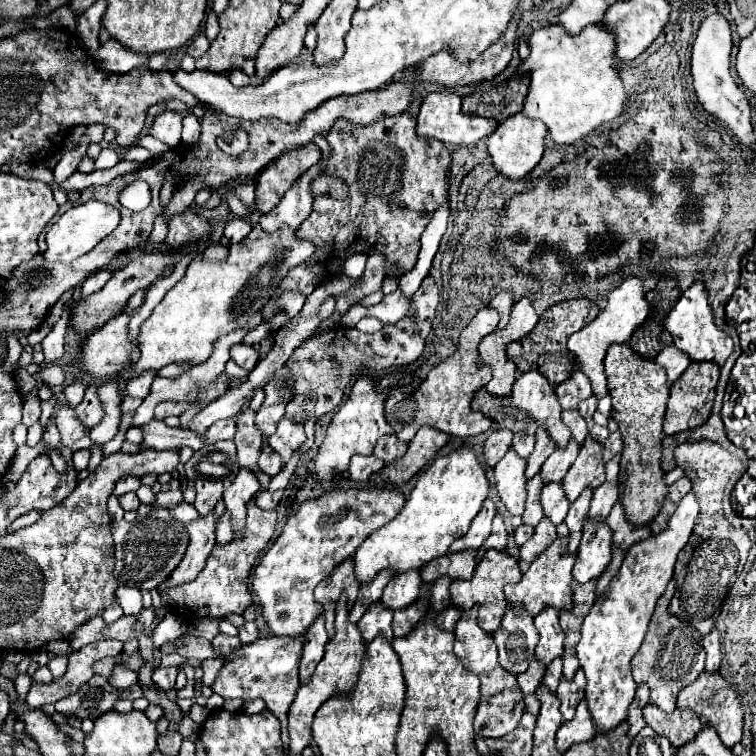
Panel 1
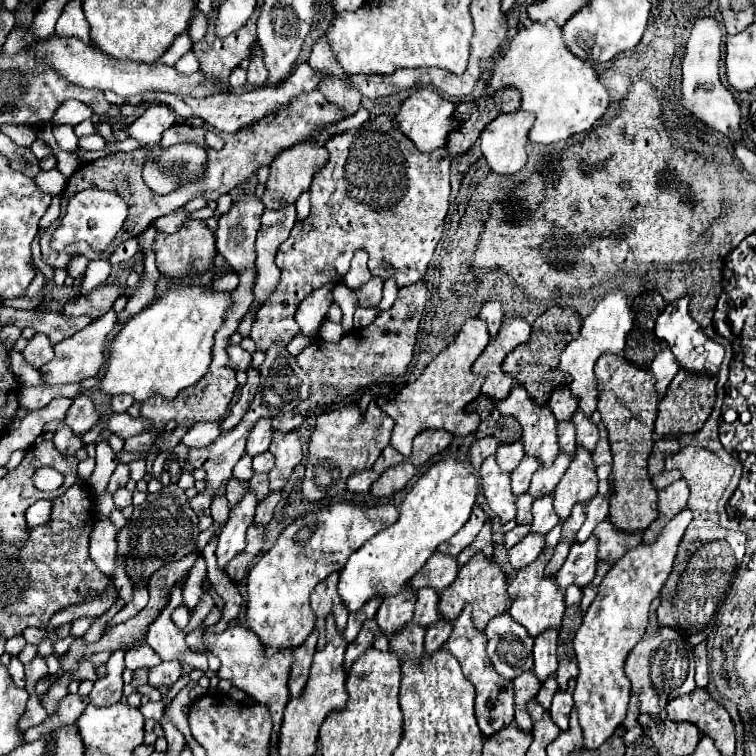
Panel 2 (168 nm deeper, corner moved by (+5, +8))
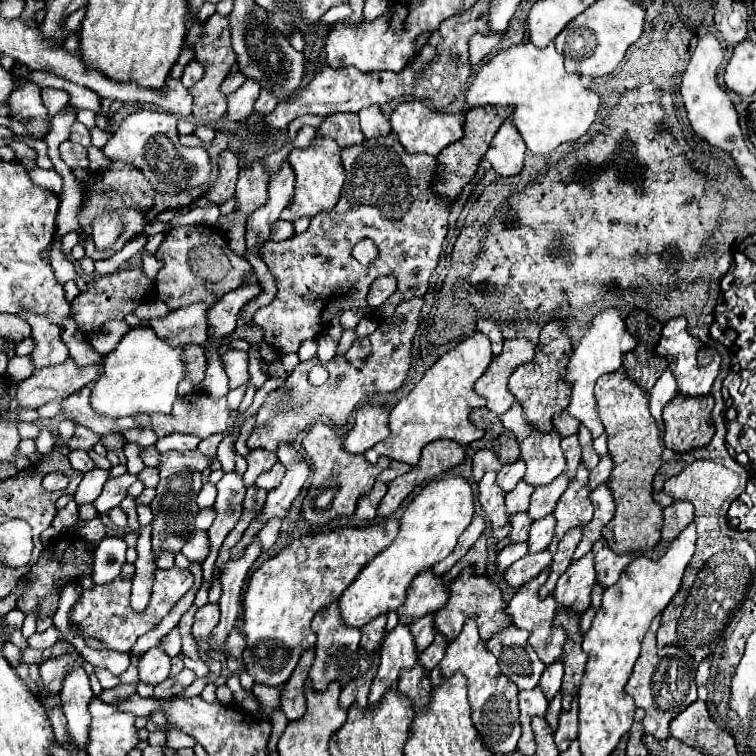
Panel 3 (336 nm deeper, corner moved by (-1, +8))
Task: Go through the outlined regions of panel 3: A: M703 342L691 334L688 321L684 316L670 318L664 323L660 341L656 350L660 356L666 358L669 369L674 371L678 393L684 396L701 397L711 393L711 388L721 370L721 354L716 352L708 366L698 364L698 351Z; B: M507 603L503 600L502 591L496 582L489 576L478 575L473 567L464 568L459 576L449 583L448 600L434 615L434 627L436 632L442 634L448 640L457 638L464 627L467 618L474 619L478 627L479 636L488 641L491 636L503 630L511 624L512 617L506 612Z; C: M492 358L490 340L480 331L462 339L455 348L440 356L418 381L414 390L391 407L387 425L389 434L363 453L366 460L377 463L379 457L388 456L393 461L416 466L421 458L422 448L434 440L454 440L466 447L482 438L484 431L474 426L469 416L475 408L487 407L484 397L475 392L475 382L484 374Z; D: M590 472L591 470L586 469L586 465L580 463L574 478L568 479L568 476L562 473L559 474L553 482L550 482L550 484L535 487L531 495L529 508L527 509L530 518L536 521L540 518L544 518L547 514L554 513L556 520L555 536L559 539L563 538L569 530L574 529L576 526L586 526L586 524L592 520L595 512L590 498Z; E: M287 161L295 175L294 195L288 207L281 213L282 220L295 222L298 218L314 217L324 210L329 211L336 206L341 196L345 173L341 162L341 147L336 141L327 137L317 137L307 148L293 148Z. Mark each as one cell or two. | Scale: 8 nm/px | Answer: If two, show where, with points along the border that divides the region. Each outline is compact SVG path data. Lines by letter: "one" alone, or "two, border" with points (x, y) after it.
A: one
B: one
C: one
D: two, border (569, 479), (554, 506), (554, 512)
E: one

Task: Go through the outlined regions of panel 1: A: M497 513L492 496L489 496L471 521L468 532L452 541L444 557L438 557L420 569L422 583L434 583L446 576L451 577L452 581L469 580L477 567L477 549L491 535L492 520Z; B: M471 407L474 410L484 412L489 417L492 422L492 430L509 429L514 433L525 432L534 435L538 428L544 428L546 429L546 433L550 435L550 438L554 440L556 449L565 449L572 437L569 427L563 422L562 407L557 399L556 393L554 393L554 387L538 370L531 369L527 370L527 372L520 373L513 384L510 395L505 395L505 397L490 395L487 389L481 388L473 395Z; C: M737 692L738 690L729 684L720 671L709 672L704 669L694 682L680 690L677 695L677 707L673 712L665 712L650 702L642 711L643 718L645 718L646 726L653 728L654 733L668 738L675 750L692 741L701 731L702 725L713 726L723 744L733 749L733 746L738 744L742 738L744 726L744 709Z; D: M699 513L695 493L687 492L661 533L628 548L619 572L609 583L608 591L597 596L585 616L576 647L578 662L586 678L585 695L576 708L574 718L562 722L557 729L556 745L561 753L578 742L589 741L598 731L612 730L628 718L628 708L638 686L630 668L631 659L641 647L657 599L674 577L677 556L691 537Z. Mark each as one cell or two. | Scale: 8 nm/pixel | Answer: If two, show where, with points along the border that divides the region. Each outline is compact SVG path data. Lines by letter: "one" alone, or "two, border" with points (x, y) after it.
A: two, border (476, 549), (467, 548), (448, 552)
B: two, border (510, 395), (510, 402), (517, 408), (524, 410), (539, 427)
C: two, border (675, 707), (691, 709), (702, 724)
D: two, border (585, 700), (591, 716), (597, 731)

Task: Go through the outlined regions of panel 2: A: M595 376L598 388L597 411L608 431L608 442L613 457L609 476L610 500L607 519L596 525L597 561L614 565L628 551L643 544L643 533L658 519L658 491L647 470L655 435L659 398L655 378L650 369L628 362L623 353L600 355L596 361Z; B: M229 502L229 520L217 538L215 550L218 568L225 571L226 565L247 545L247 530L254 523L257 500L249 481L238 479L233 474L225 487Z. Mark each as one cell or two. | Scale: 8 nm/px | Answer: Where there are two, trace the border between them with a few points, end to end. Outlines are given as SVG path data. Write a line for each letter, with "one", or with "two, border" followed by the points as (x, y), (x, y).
A: two, border (607, 519), (622, 531), (642, 533)
B: two, border (250, 488), (239, 502), (229, 507)

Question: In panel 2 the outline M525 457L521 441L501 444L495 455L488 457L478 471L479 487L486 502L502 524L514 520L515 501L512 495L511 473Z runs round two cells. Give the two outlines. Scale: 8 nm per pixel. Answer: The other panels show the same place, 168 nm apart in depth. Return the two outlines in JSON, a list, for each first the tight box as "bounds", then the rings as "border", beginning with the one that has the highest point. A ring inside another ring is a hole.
[{"bounds":[495,441,525,473],"border":[[[521,441],[501,444],[495,454],[501,473],[512,473],[522,461],[522,457],[525,457],[525,452]]]},{"bounds":[478,455,516,524],"border":[[[495,455],[488,457],[478,471],[479,487],[486,502],[500,518],[502,524],[514,520],[516,516],[515,501],[512,495],[511,473],[501,473]]]}]

